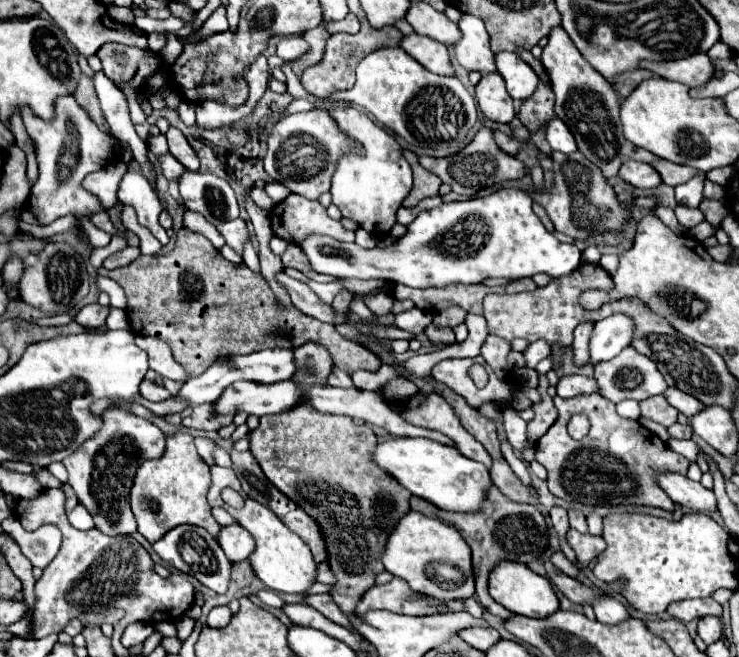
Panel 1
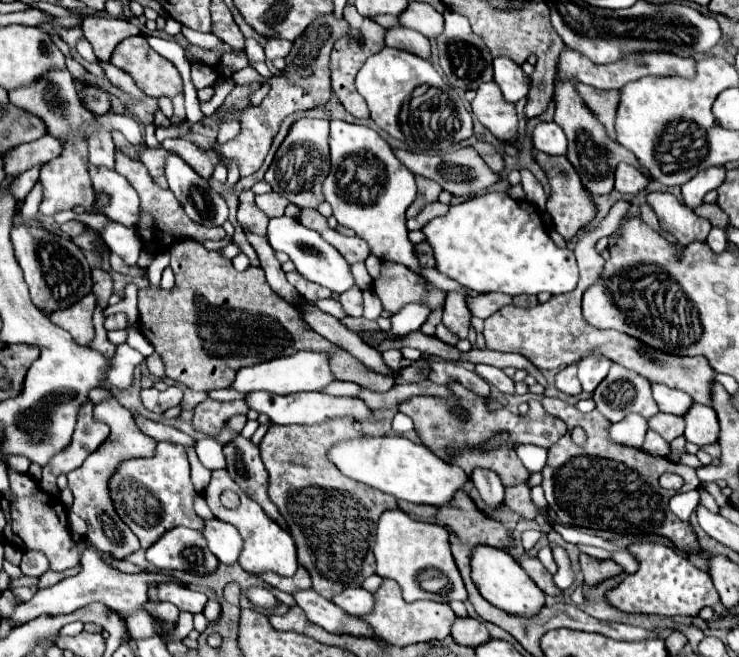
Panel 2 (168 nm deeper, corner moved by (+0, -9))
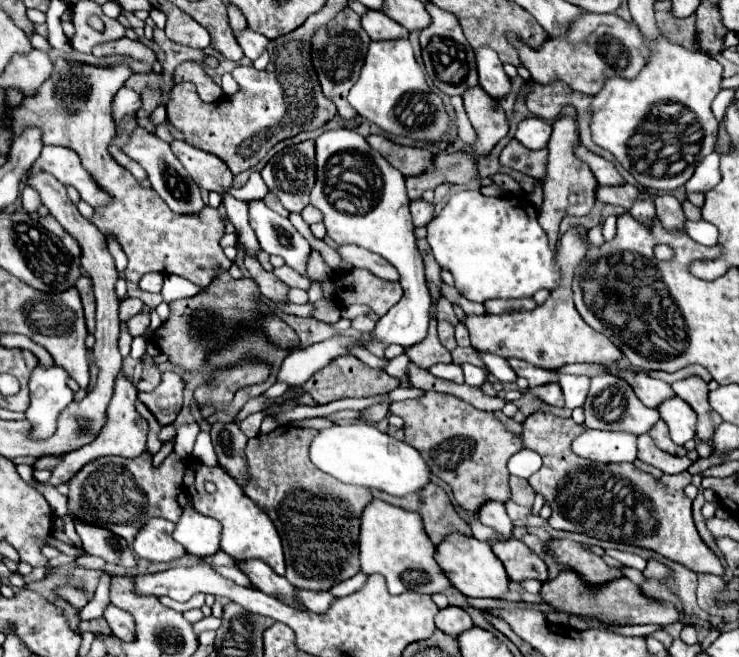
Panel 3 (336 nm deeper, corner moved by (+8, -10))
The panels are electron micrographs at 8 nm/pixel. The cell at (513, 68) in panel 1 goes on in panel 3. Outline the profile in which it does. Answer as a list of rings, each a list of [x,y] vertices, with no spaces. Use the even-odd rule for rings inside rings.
[[[481,48],[477,54],[477,72],[479,72],[479,86],[495,100],[505,98],[511,92],[511,80],[503,70],[503,62],[499,60],[497,52],[491,48]]]

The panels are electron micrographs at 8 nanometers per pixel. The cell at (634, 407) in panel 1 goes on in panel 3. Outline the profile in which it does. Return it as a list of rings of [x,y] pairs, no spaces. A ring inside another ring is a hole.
[[[585,430],[573,444],[577,444],[577,456],[603,464],[635,462],[637,458],[637,436],[631,432]]]

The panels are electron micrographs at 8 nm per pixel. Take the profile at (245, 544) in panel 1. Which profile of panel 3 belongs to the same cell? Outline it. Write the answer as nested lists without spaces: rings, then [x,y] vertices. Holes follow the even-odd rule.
[[[185,508],[179,522],[175,524],[175,540],[187,548],[189,554],[197,556],[213,556],[221,546],[221,524],[209,516],[195,512],[193,508]]]

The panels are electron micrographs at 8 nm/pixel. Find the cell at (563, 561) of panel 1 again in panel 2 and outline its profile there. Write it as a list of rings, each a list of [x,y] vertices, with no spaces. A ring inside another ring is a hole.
[[[545,545],[545,547],[541,547],[541,549],[539,549],[539,553],[537,553],[537,557],[539,557],[539,561],[541,561],[549,571],[551,571],[551,574],[555,575],[557,572],[557,565],[555,561],[553,561],[551,547],[547,547],[547,545]]]

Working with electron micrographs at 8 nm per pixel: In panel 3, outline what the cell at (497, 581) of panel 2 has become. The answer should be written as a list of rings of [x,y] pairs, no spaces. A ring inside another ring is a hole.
[[[449,534],[435,552],[435,558],[451,584],[465,596],[471,598],[503,598],[509,592],[509,576],[503,568],[503,562],[491,552],[487,542],[479,542],[475,538],[467,538],[463,534]]]

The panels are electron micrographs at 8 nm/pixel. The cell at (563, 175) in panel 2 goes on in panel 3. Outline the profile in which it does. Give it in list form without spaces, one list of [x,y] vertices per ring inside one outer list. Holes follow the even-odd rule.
[[[513,138],[501,152],[501,164],[507,164],[509,168],[533,178],[543,178],[547,172],[547,150],[527,150]]]

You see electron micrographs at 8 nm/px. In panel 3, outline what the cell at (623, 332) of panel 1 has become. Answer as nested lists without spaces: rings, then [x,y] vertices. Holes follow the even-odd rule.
[[[561,374],[559,376],[559,386],[563,388],[565,394],[565,408],[577,408],[585,402],[587,398],[587,388],[591,384],[589,376],[573,376],[573,374]]]

